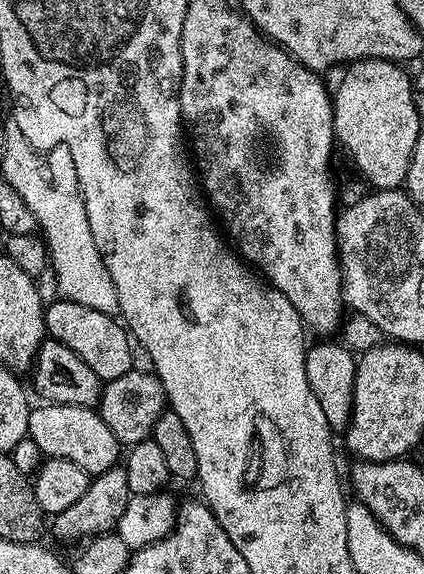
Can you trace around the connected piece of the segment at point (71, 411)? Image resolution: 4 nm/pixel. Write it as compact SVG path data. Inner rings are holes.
M41 403L29 414L28 437L39 443L46 458L67 459L90 475L114 468L123 453L123 446L115 439L111 427L103 423L100 412L87 405L51 405Z

